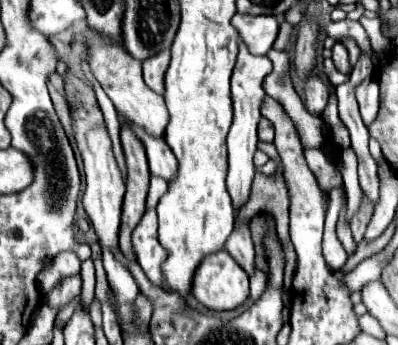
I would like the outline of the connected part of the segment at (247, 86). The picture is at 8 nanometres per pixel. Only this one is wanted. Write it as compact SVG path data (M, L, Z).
M240 43L240 51L236 57L236 65L232 71L232 107L234 107L234 121L228 133L228 177L226 177L226 185L228 185L228 193L232 197L234 203L234 211L238 211L250 195L250 185L254 179L254 163L252 157L256 153L256 127L260 121L260 105L266 97L262 83L266 79L266 75L270 75L272 71L272 61L268 57L254 57L244 43Z

